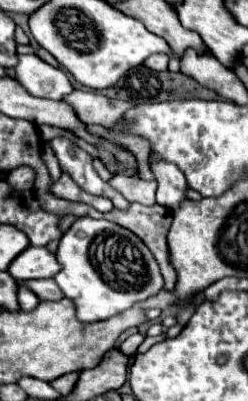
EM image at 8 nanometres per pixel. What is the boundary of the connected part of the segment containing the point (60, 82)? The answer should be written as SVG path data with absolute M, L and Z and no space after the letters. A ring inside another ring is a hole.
M19 55L17 81L35 97L63 101L73 91L67 73L59 67L51 67L37 55Z

